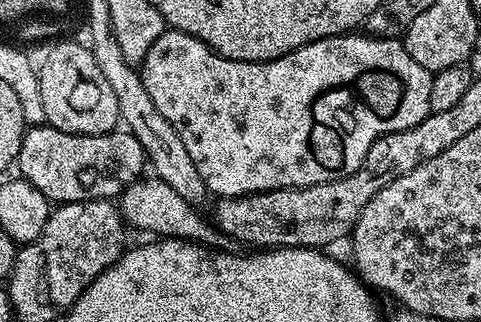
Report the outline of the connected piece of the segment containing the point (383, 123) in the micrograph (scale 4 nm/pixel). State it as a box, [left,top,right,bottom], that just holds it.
[142,30,433,197]

